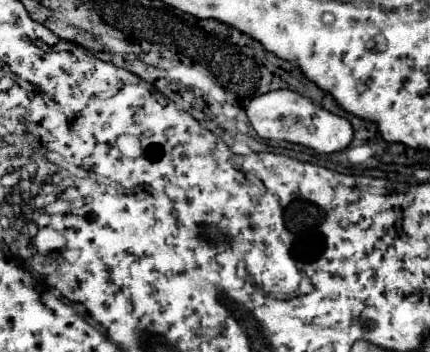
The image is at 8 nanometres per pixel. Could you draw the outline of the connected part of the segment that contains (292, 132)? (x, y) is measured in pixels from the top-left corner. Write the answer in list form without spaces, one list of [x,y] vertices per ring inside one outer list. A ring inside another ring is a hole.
[[[277,89],[277,91],[269,91],[269,93],[253,97],[251,103],[247,105],[247,117],[259,137],[299,143],[299,145],[311,147],[319,153],[343,151],[353,141],[353,127],[351,127],[349,119],[339,117],[339,115],[319,107],[309,97],[303,97],[291,89]]]

